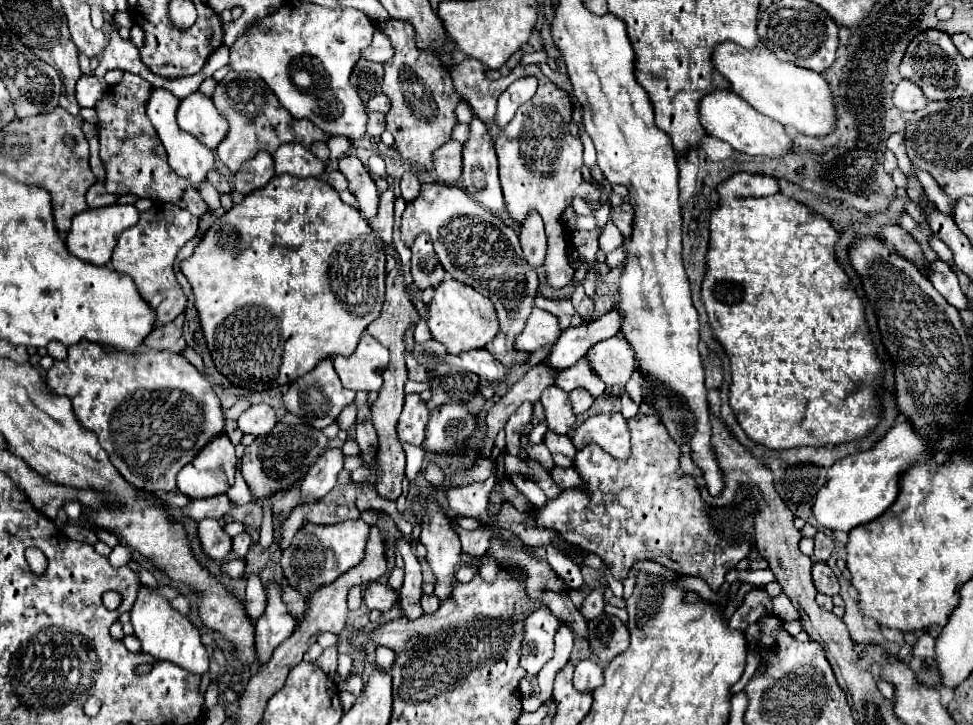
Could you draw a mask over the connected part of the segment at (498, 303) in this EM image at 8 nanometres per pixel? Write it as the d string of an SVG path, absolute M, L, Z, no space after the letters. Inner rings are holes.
M439 183L421 185L419 197L413 203L407 203L403 213L401 239L407 247L411 247L413 239L421 231L431 235L435 253L449 277L471 285L493 301L499 317L499 333L489 345L485 345L485 349L505 367L529 361L529 353L515 349L515 339L523 333L527 317L533 309L533 299L539 289L539 275L525 261L517 231L469 199L463 189Z

